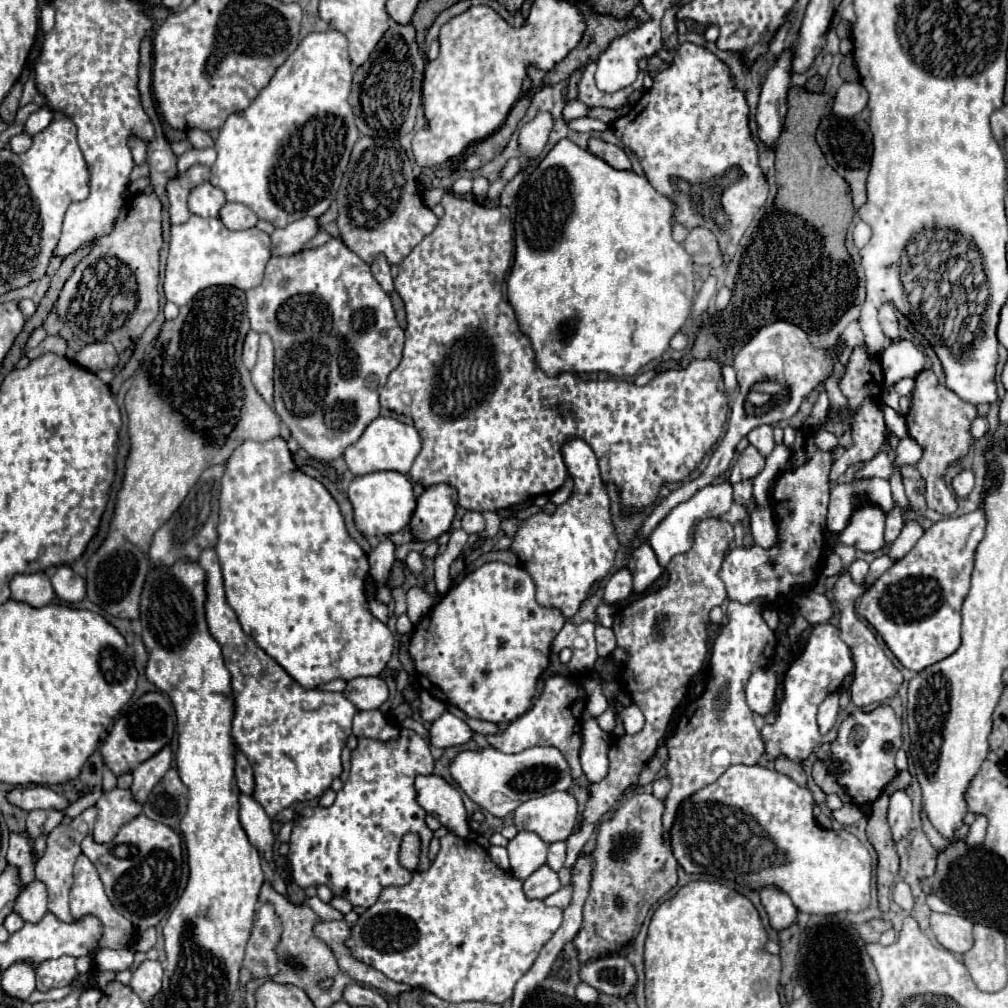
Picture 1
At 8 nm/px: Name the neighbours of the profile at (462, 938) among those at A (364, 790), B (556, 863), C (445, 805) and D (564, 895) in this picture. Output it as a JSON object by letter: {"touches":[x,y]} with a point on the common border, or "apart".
{"A":{"touches":[391,886]},"B":"apart","C":{"touches":[463,837]},"D":{"touches":[552,906]}}

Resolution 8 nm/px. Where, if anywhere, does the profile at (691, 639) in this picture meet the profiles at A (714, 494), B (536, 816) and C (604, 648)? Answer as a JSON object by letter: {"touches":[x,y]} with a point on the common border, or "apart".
{"A":{"touches":[693,539]},"B":{"touches":[573,831]},"C":{"touches":[614,636]}}

